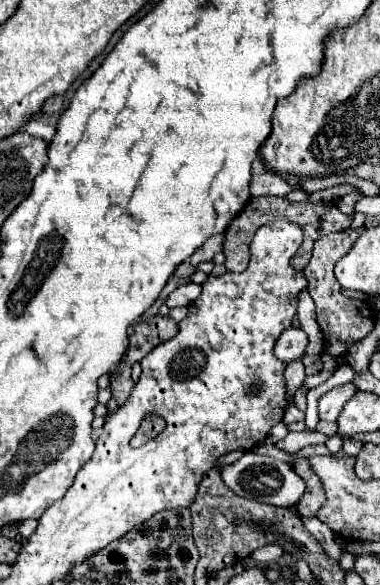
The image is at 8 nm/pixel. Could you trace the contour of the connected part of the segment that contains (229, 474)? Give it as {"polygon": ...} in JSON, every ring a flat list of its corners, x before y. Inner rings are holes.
{"polygon":[[247,451,247,453,243,453,243,457,239,461,227,465,221,471,221,479,233,493,237,493,237,495,241,495,245,499,257,499,259,503,269,503,269,505,275,505,275,507,295,505,301,499,301,495,305,493,305,481,293,471,291,465,277,463,273,459,267,459,267,461,269,463,261,463,259,453]]}

